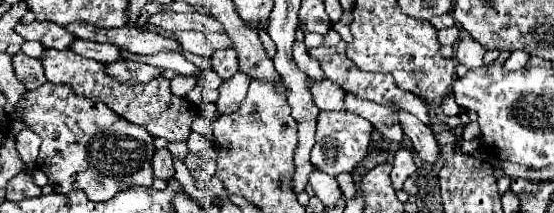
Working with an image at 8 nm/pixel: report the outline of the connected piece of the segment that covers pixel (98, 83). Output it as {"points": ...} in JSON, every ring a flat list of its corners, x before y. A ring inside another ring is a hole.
{"points":[[44,50,42,54,42,66,46,70,48,82,54,84,68,84,74,94,92,98,96,102,104,102,112,112,122,116,124,120,146,128,154,138,166,138,168,142,186,142,192,132,192,122,198,116,198,106,188,102,186,98,180,98,172,94,170,80,164,76,158,76,146,84,124,84,114,80,110,74,106,74,106,66,98,60,82,58,72,50]]}

